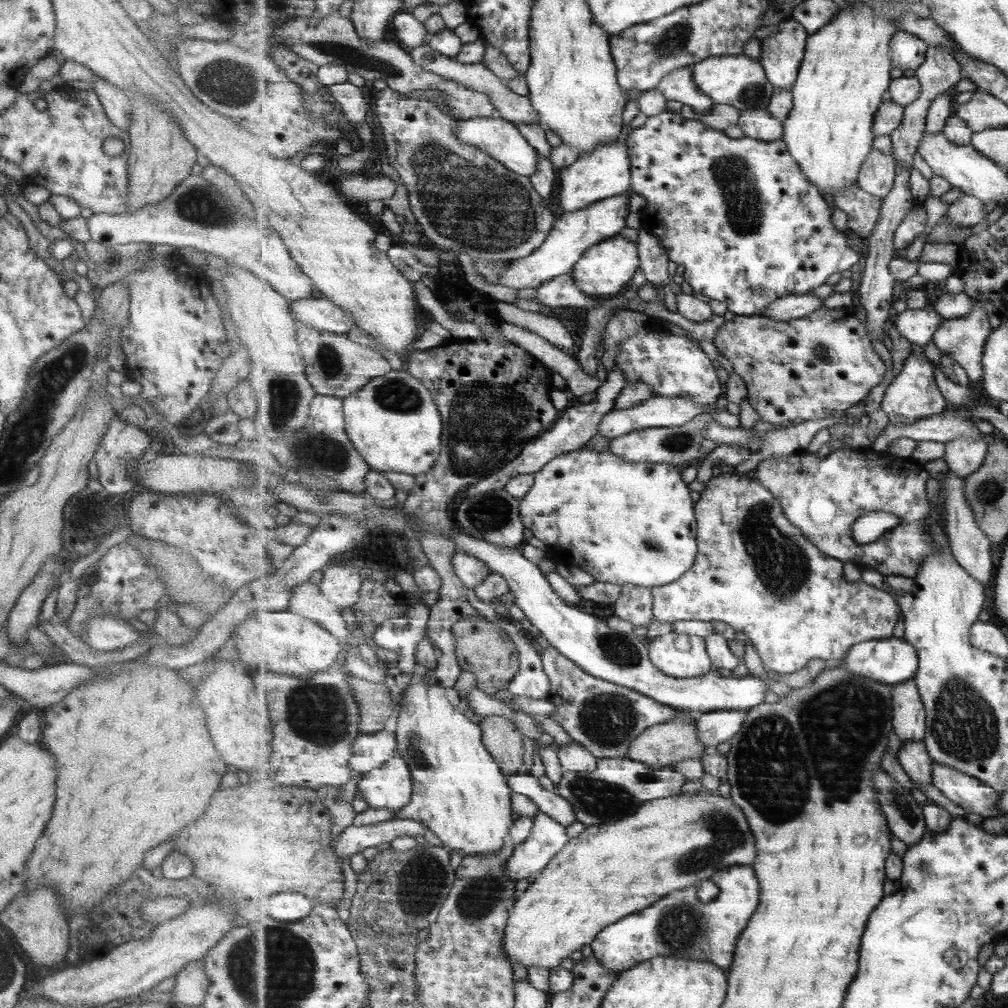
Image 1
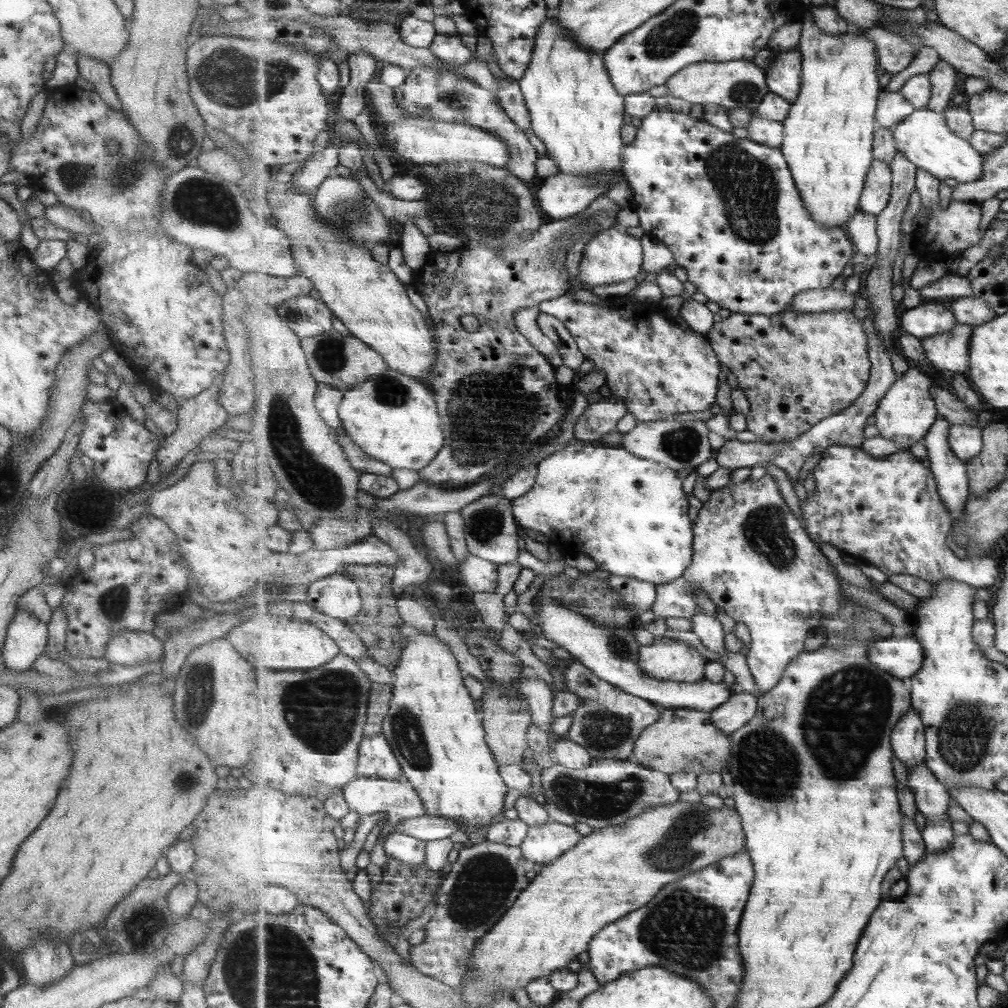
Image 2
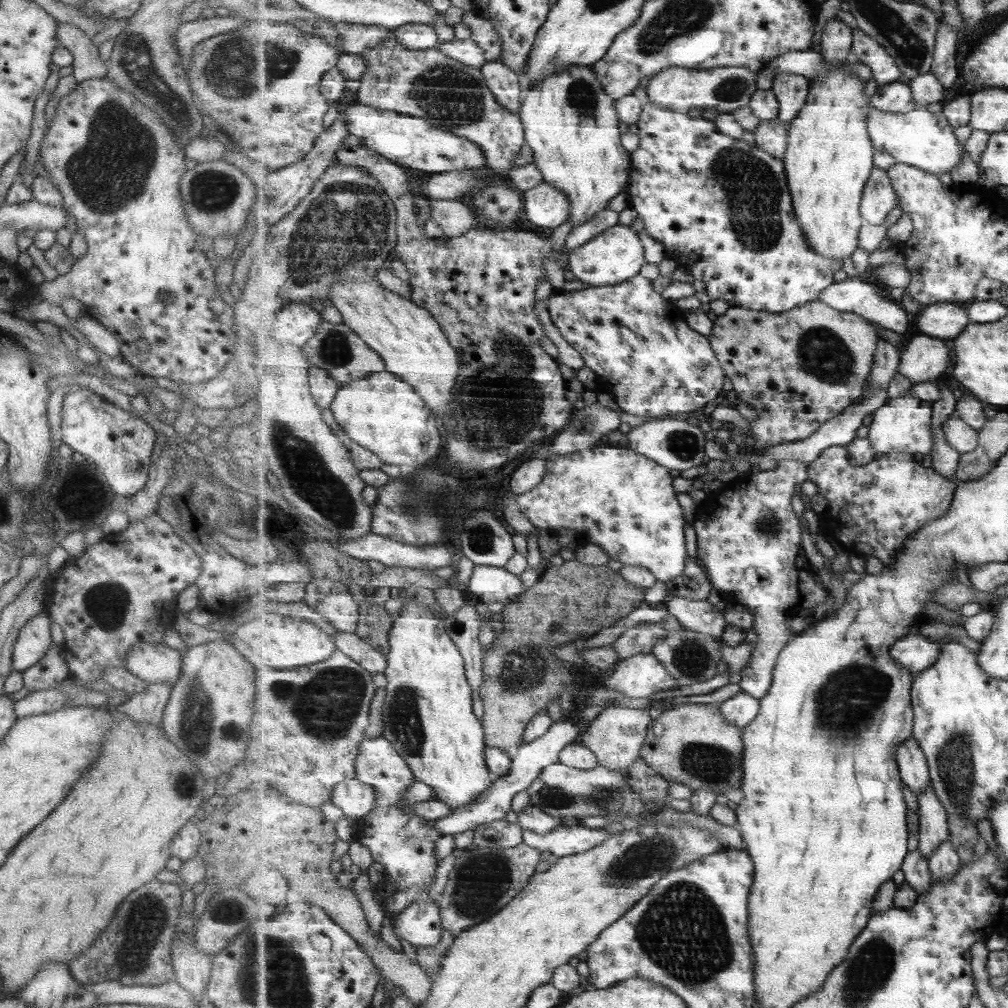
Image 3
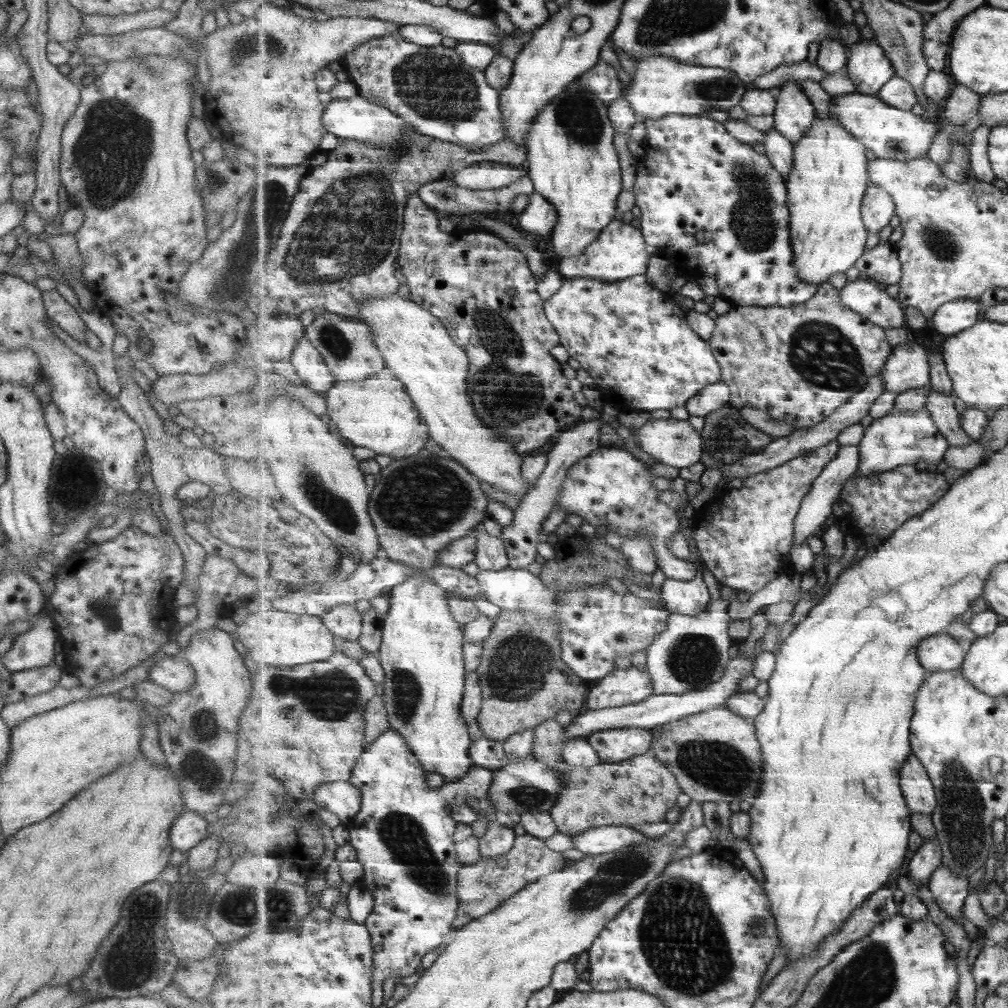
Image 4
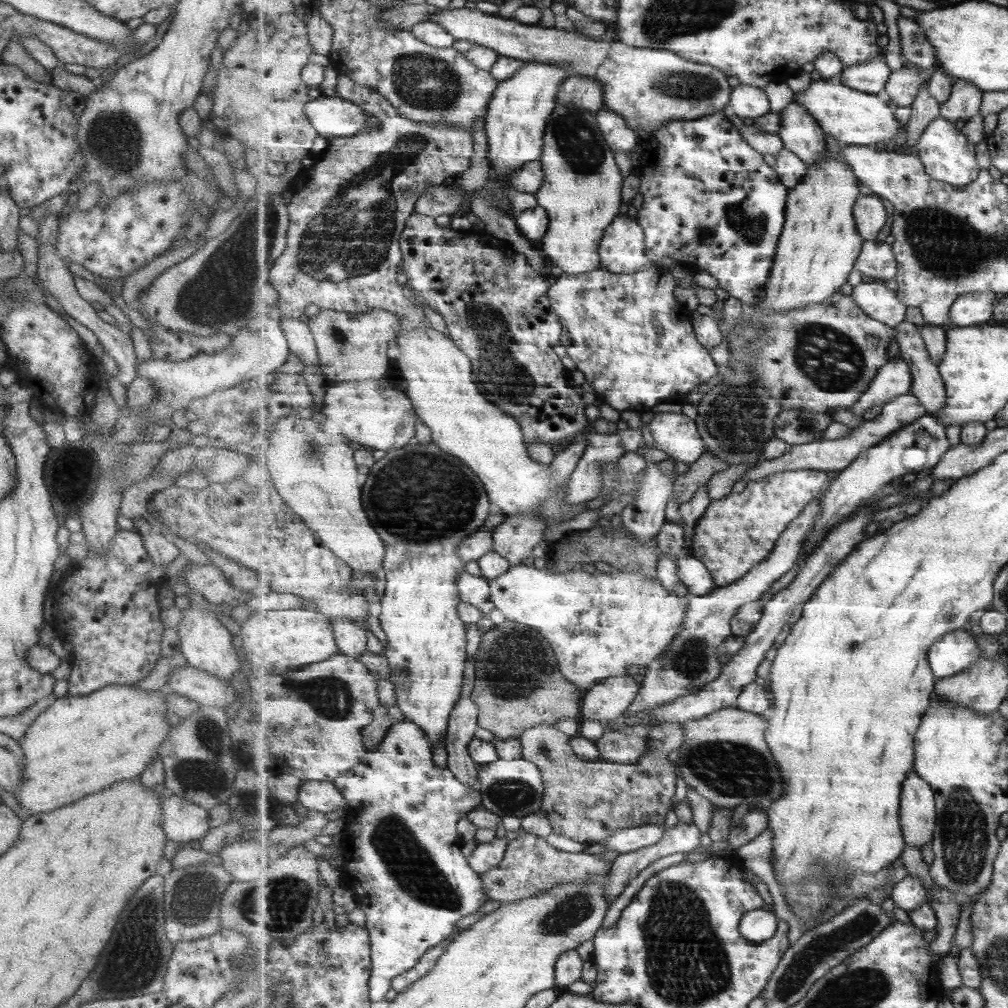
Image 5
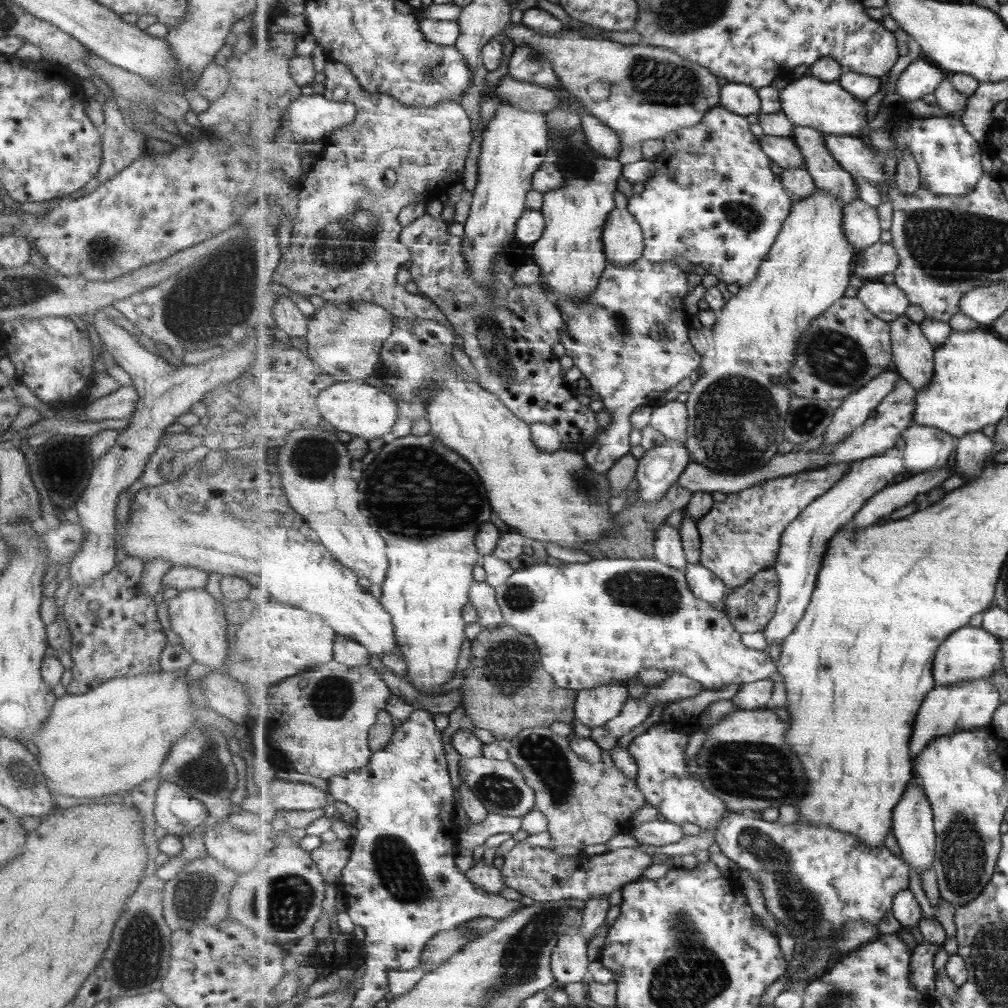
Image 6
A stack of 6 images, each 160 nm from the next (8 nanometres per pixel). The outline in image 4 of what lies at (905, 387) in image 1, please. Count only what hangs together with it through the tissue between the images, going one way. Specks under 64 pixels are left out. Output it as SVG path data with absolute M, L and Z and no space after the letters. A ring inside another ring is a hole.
M925 408L917 411L892 410L884 417L873 420L866 428L858 447L860 461L856 476L873 476L875 473L899 469L905 464L914 465L917 462L938 466L945 460L951 444L933 420L929 409Z

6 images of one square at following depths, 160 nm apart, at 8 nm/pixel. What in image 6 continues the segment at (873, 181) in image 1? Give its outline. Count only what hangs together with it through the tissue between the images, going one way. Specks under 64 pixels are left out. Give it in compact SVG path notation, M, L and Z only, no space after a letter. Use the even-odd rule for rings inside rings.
M857 199L844 206L844 231L855 250L871 247L881 240L881 222L875 207Z

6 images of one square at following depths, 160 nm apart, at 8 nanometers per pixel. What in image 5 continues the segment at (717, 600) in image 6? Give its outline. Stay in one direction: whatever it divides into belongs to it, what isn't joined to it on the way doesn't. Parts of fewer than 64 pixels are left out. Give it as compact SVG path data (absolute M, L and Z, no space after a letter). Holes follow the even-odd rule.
M679 558L678 565L681 583L691 596L707 596L716 590L710 570L704 562L701 562L701 559Z

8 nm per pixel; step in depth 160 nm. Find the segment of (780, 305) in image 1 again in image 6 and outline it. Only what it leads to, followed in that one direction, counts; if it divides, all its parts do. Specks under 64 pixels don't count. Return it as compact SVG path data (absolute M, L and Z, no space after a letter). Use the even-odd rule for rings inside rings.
M881 280L865 282L863 288L859 289L857 297L873 314L885 319L885 322L905 315L911 305L907 293L900 286L895 283L884 284Z

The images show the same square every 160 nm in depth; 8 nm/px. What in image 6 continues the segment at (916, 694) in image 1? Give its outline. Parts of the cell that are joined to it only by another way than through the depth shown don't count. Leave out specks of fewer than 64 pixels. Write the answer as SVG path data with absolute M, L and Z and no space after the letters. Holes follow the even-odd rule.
M915 777L910 781L907 792L897 804L893 820L892 830L900 846L900 856L909 863L910 868L918 872L922 880L924 872L936 862L936 822L932 802Z

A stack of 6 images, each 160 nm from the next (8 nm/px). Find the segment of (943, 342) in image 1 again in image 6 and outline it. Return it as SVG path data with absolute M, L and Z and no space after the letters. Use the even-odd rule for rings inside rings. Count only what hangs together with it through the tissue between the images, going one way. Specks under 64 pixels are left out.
M887 371L876 376L864 389L857 390L845 398L836 409L834 419L824 434L824 442L821 445L835 444L864 426L871 418L871 412L896 389L900 380L899 372Z

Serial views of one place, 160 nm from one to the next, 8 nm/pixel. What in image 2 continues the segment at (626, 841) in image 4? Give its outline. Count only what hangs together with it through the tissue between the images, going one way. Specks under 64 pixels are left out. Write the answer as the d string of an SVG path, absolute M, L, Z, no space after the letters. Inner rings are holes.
M551 821L543 826L530 827L527 838L520 847L524 850L524 855L528 860L529 866L538 869L545 865L552 864L554 860L563 856L564 852L567 852L575 844L579 844L580 839L583 837L581 832L573 825L565 825Z

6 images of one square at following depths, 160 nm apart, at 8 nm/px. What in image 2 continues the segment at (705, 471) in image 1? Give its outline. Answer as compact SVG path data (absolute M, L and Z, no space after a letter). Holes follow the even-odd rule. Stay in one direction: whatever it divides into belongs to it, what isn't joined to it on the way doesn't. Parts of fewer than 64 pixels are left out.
M869 307L868 315L864 319L865 328L869 337L869 354L872 359L872 378L869 380L864 393L850 406L848 409L842 410L839 414L830 416L825 420L816 424L812 430L802 434L796 439L791 439L786 443L764 443L757 441L752 443L741 442L736 438L726 440L724 445L717 451L717 463L721 467L737 470L737 468L751 469L753 466L760 466L765 462L770 462L775 466L783 469L788 473L791 480L796 480L799 476L799 470L803 468L803 464L807 460L811 460L813 456L817 456L820 452L824 452L831 445L847 445L852 447L860 447L866 440L865 428L872 422L879 408L880 402L888 396L888 392L893 384L898 380L899 376L893 370L893 362L889 359L888 350L874 327L872 317L872 308Z

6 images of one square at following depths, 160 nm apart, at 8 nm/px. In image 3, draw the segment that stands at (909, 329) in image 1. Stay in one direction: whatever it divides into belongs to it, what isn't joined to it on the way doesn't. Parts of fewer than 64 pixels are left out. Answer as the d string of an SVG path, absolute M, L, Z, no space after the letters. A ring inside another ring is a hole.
M940 302L923 308L915 322L917 333L952 342L972 322L959 303Z

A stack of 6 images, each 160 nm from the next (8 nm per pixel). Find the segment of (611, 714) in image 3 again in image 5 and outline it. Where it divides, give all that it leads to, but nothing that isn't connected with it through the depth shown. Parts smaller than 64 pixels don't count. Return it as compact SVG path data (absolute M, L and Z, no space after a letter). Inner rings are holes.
M605 730L604 734L598 740L595 740L595 744L600 750L603 761L624 763L625 765L637 764L639 759L643 757L648 750L648 737L637 737L631 736L630 734L625 735Z

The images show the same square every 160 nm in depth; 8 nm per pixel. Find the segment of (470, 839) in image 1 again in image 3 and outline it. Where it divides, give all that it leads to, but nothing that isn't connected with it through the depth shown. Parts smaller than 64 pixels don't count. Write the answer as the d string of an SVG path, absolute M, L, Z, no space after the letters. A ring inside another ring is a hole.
M405 600L405 606L403 606L403 614L400 617L395 617L391 632L389 632L389 643L391 643L391 650L387 654L388 667L384 672L387 678L386 689L386 701L384 710L384 734L385 738L388 738L394 747L398 750L398 753L407 760L411 770L415 773L416 780L430 784L435 788L438 794L439 800L449 804L454 809L457 807L464 807L465 805L475 802L480 794L485 792L494 782L495 779L492 777L492 771L489 770L488 761L485 756L487 750L487 742L485 737L484 724L473 714L473 689L469 684L468 678L466 677L466 663L462 656L457 644L453 642L451 636L447 634L446 620L441 620L431 608L427 608L425 604L419 604L417 601Z

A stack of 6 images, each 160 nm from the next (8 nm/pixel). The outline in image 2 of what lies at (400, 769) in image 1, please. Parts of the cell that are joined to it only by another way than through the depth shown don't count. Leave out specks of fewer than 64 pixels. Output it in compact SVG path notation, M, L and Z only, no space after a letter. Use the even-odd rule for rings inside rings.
M359 776L357 779L349 782L345 785L342 791L345 793L345 800L349 805L349 808L360 814L361 817L375 814L378 812L388 812L385 822L380 825L381 834L379 834L379 840L377 840L377 846L373 848L373 852L368 853L367 862L371 862L377 867L382 868L387 863L387 856L382 848L383 836L387 835L387 832L391 832L393 827L405 822L406 820L417 818L419 816L425 816L426 811L423 799L419 796L419 793L409 782L399 782L398 780L385 780L384 778L367 778Z

